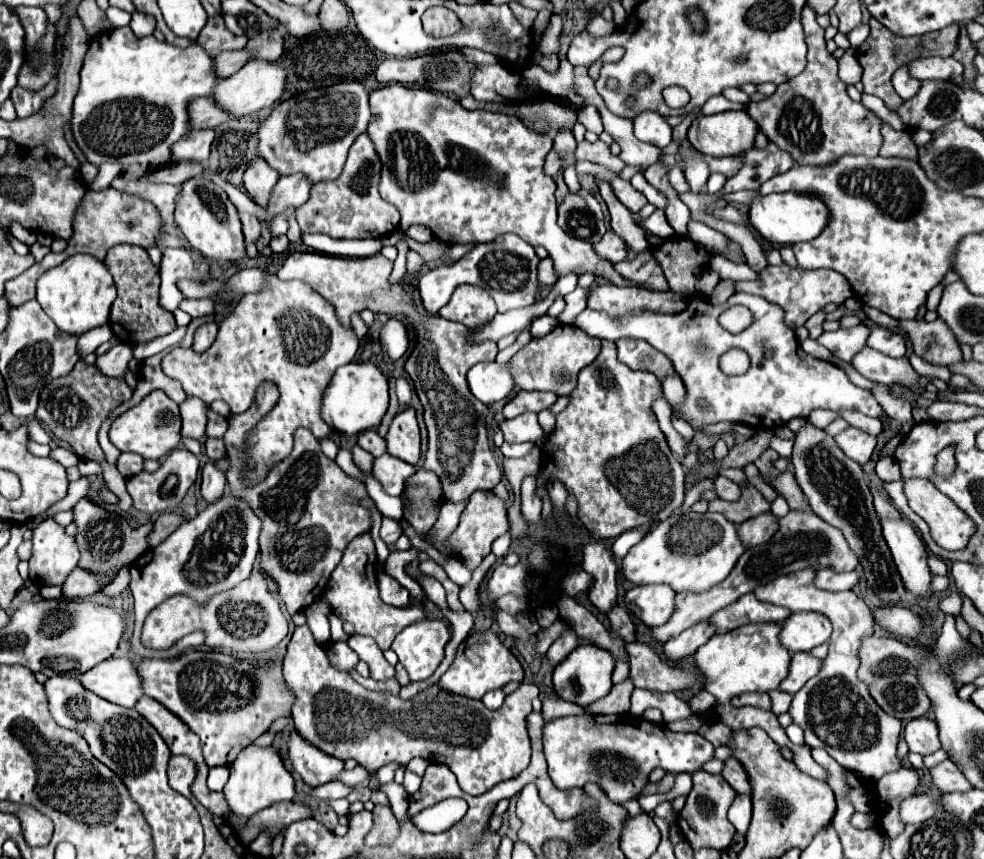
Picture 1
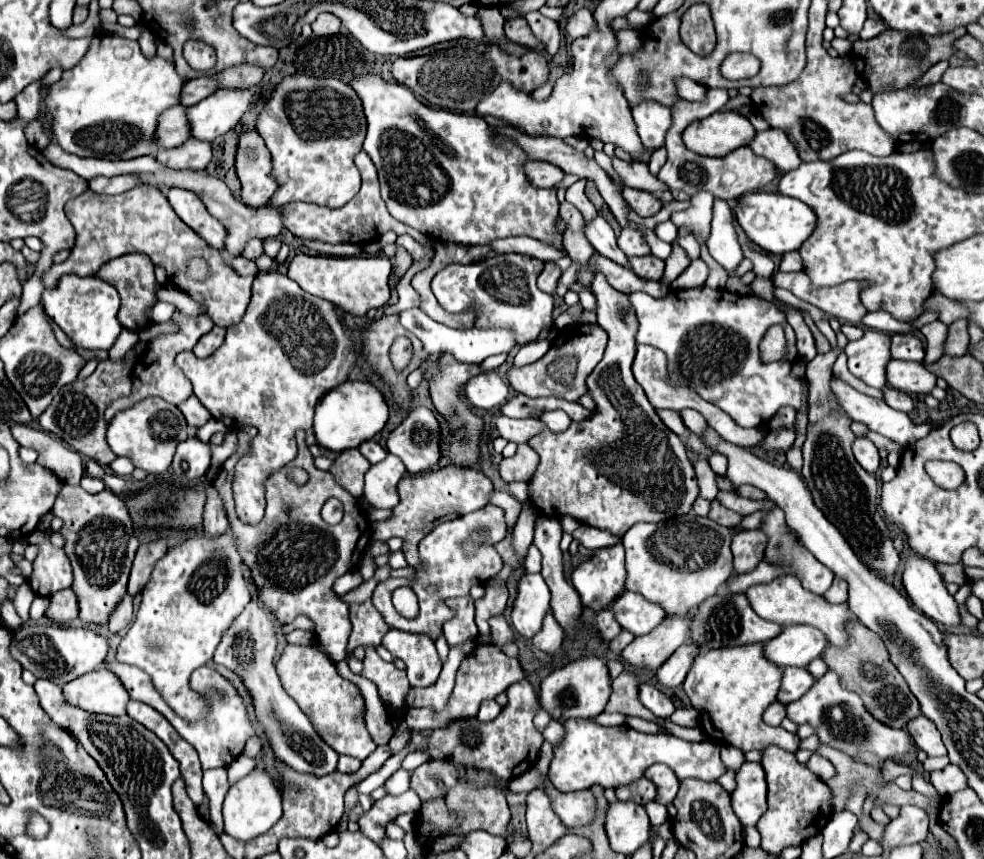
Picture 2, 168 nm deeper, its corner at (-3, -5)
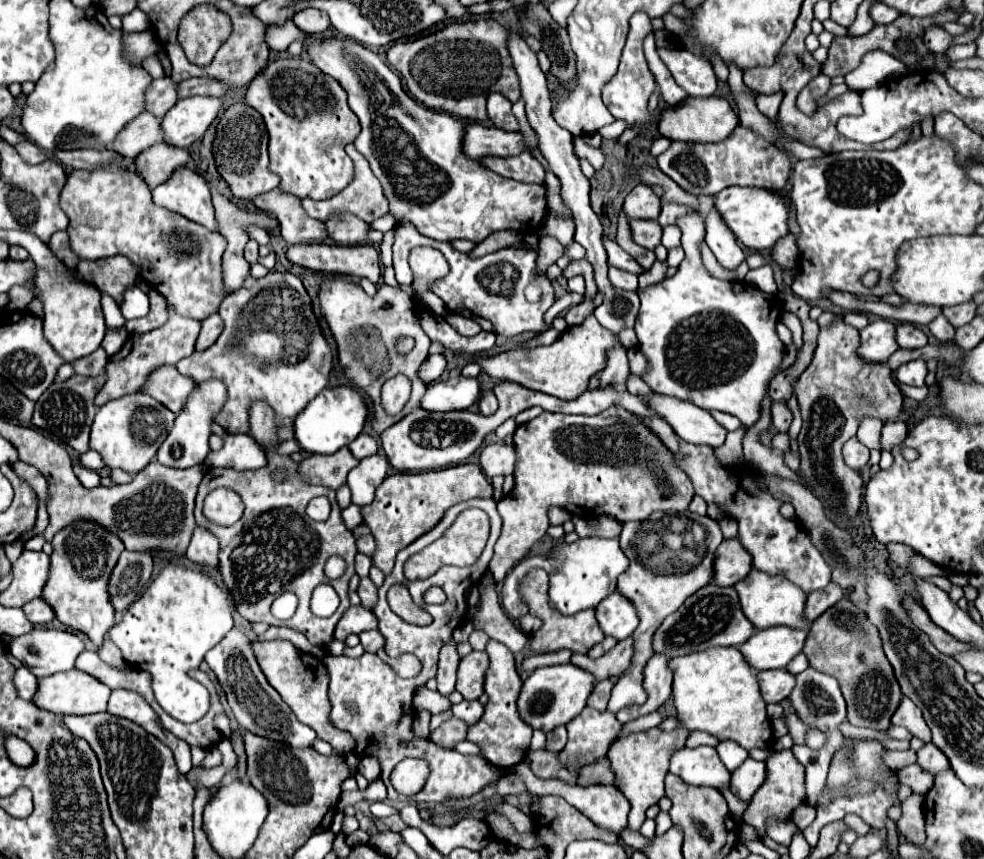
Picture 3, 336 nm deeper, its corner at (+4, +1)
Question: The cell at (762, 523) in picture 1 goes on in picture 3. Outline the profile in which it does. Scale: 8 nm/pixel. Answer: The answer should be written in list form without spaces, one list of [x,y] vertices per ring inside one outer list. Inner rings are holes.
[[[737,538],[723,540],[719,550],[715,550],[715,570],[713,584],[733,586],[743,580],[751,570],[751,558]]]

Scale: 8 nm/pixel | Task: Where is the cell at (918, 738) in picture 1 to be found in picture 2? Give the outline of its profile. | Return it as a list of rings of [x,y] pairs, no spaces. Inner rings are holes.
[[[918,716],[918,718],[910,720],[906,730],[912,736],[912,740],[916,742],[916,746],[920,750],[924,750],[928,756],[946,756],[946,748],[940,740],[940,732],[926,716]]]

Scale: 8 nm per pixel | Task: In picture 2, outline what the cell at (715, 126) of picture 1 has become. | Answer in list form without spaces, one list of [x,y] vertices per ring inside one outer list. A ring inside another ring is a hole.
[[[714,112],[708,118],[692,122],[684,130],[684,144],[702,156],[722,158],[756,136],[752,124],[738,112]]]

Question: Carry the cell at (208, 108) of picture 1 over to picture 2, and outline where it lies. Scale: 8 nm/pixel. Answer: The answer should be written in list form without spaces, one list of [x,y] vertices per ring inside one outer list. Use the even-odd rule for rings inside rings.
[[[178,104],[174,108],[168,108],[158,124],[158,144],[164,148],[176,148],[180,144],[184,144],[188,138],[192,138],[192,130],[190,130],[190,122],[188,122],[188,114],[186,114],[186,106]]]

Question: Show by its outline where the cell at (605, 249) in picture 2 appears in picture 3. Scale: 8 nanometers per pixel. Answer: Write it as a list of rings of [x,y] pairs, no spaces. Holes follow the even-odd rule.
[[[603,238],[603,244],[605,244],[605,250],[609,254],[609,264],[619,268],[619,270],[627,270],[627,272],[633,272],[633,274],[643,274],[645,270],[641,270],[641,266],[627,254],[621,250],[621,246],[617,242],[609,242],[607,238]]]

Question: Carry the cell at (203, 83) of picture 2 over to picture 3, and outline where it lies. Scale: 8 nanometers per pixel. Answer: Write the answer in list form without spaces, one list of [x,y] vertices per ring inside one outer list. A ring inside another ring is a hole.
[[[163,76],[159,80],[153,80],[151,86],[147,88],[145,112],[151,112],[161,118],[175,102],[177,102],[177,84],[169,76]]]

